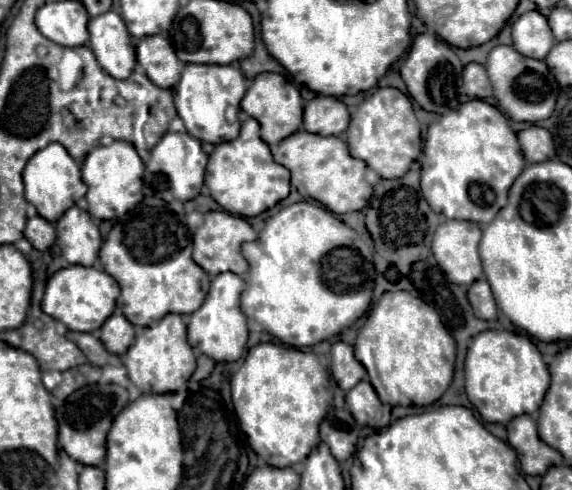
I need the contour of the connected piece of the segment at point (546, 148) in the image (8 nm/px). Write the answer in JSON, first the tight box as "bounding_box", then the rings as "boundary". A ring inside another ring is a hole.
{"bounding_box":[517,126,555,164],"boundary":[[[529,126],[525,130],[521,130],[517,134],[521,150],[525,154],[525,160],[529,164],[533,162],[543,162],[555,156],[555,146],[553,146],[553,138],[551,132],[539,126]]]}

